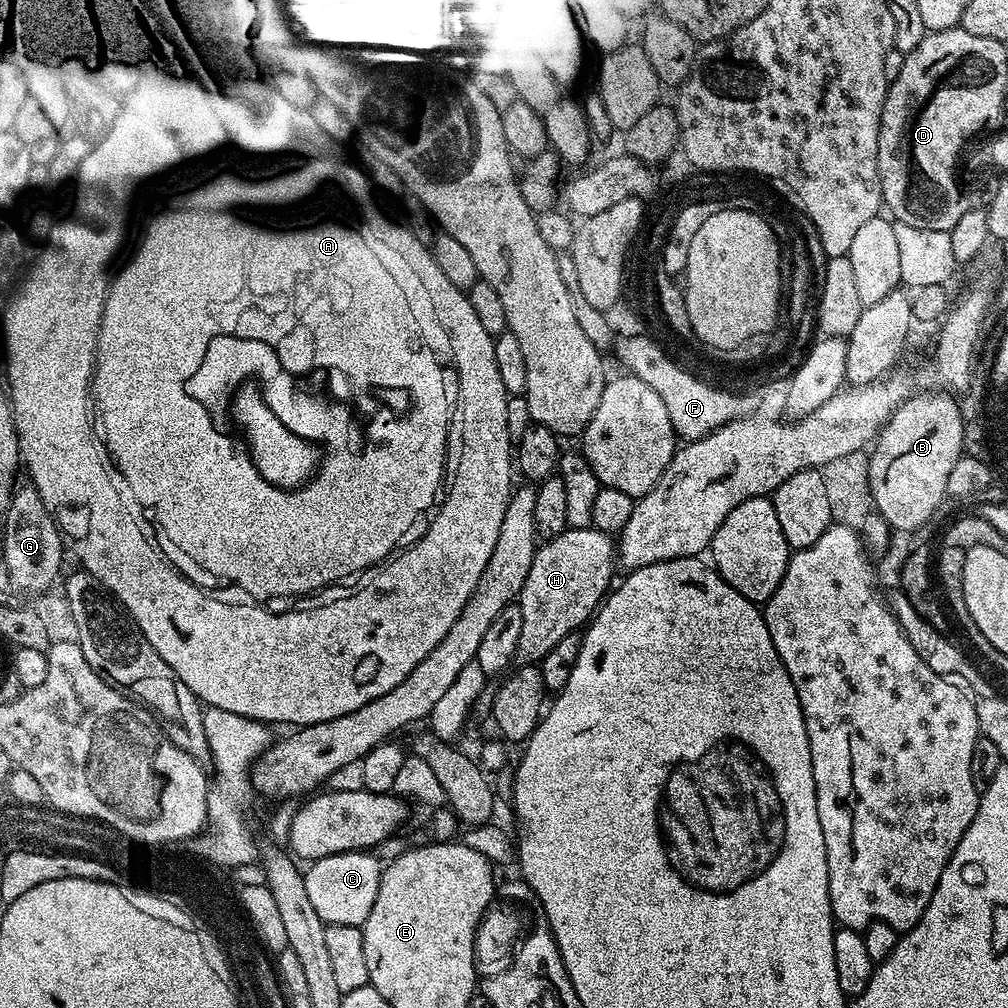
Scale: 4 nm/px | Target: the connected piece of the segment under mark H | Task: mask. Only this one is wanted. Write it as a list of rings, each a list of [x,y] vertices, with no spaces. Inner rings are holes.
[[[568,528],[558,538],[543,541],[518,597],[522,610],[520,656],[528,662],[543,662],[558,642],[579,633],[609,595],[616,568],[617,541],[596,528]]]

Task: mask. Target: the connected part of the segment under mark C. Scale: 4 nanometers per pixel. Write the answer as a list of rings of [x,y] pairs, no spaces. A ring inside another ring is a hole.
[[[368,850],[327,856],[321,860],[311,861],[303,869],[306,894],[314,905],[314,910],[318,910],[318,918],[322,918],[325,925],[341,924],[355,928],[360,928],[366,922],[366,918],[370,918],[370,910],[374,910],[374,898],[378,898],[378,886],[382,882],[383,873],[381,857]]]

